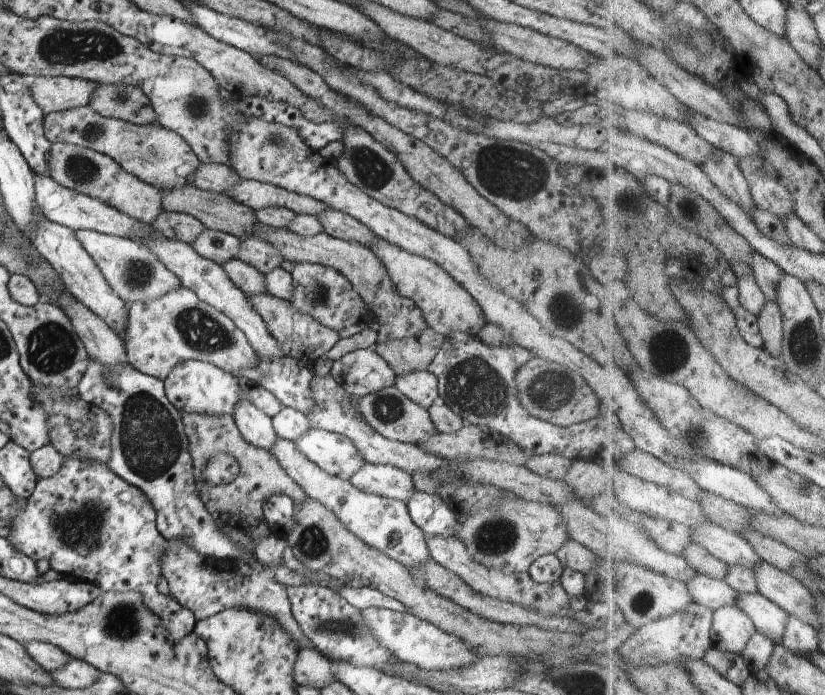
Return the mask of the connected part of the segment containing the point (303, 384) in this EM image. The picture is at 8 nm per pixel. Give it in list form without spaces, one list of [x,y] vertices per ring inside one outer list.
[[[288,356],[271,359],[258,357],[256,367],[262,372],[257,384],[274,394],[284,407],[292,407],[305,415],[314,408],[314,400],[312,400],[312,392],[310,392],[310,381],[315,377],[312,362],[305,359],[293,359]]]

